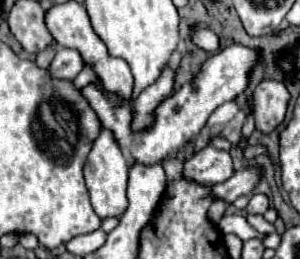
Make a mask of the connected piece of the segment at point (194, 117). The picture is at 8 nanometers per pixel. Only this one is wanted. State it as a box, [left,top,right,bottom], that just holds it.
[80,45,262,165]

